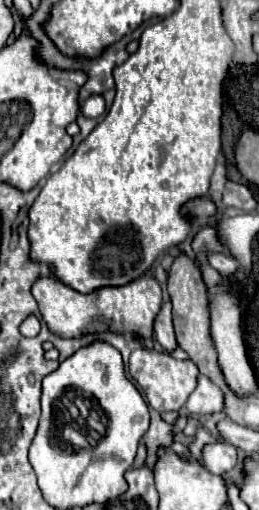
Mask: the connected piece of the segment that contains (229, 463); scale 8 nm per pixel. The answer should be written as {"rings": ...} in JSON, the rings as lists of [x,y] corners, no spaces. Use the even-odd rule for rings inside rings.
{"rings":[[[218,442],[218,444],[208,444],[204,448],[202,464],[212,474],[226,474],[236,466],[236,462],[238,462],[238,454],[232,444]]]}

